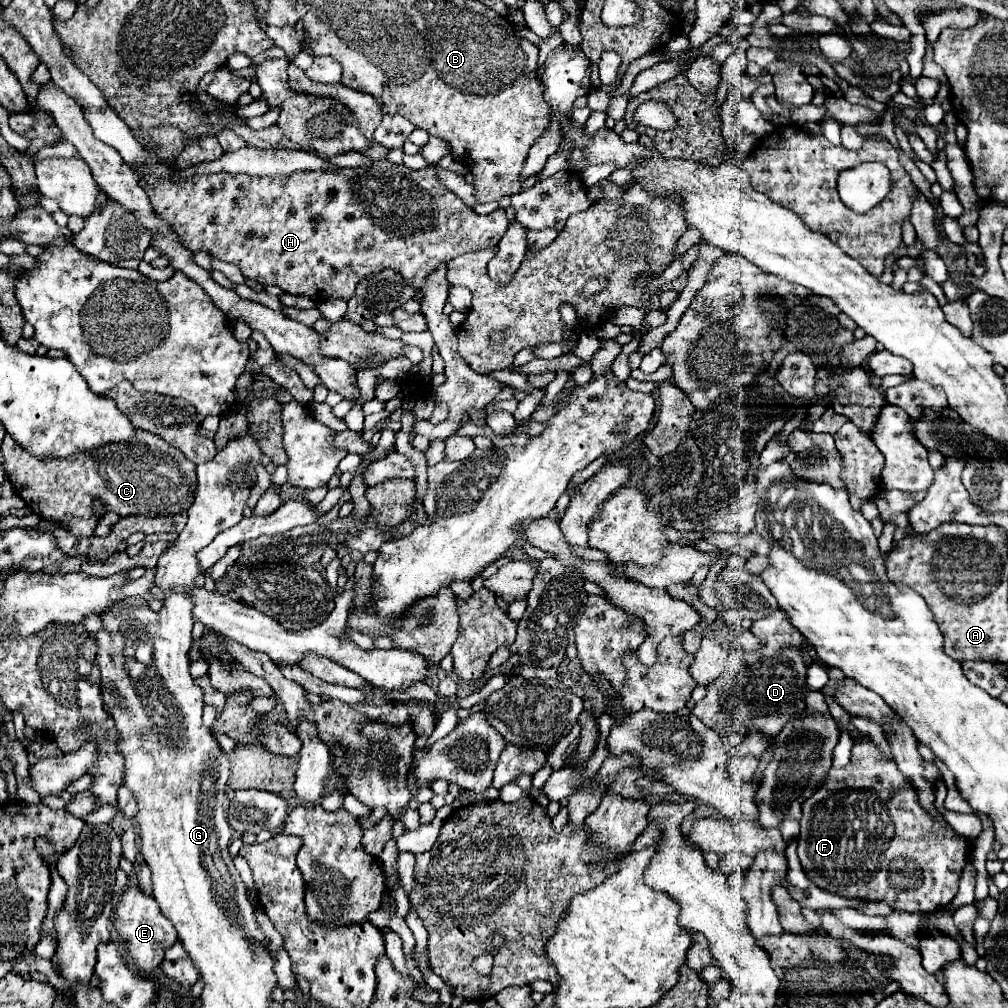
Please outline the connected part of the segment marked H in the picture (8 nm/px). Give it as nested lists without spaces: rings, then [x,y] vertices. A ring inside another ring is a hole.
[[[378,160],[378,162],[372,162],[370,166],[366,168],[344,168],[340,172],[324,172],[324,170],[304,170],[304,172],[294,172],[288,176],[248,176],[248,174],[226,174],[226,172],[218,172],[218,174],[206,174],[206,176],[192,176],[192,178],[180,178],[180,184],[168,184],[168,180],[156,180],[156,178],[142,178],[140,180],[140,186],[146,190],[146,194],[150,196],[152,204],[154,204],[154,210],[156,214],[160,214],[162,218],[166,218],[174,232],[178,234],[180,242],[192,250],[192,252],[206,252],[210,256],[216,256],[218,260],[224,260],[224,262],[232,262],[236,264],[242,274],[246,278],[252,278],[256,282],[262,282],[264,286],[270,286],[270,284],[276,284],[280,286],[284,292],[296,296],[306,296],[312,301],[318,303],[324,298],[344,298],[348,300],[352,294],[354,294],[354,288],[356,284],[370,276],[372,272],[380,272],[382,268],[394,268],[396,272],[400,272],[406,280],[406,284],[414,286],[418,292],[420,288],[424,286],[426,282],[426,276],[430,272],[434,272],[438,268],[440,262],[450,262],[452,258],[456,256],[462,256],[466,252],[472,252],[472,250],[482,250],[482,248],[496,248],[498,242],[502,240],[504,232],[508,230],[508,220],[506,220],[506,214],[504,210],[496,210],[488,216],[480,216],[476,212],[472,212],[456,194],[452,194],[450,190],[446,190],[438,178],[436,178],[436,170],[432,166],[424,168],[424,170],[410,170],[406,168],[404,164],[392,164],[388,160]],[[352,190],[366,190],[366,198],[358,200],[358,196],[352,192]]]

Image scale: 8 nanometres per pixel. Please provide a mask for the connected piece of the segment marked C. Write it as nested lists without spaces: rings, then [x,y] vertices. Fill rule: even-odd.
[[[136,430],[132,444],[108,444],[108,448],[96,448],[96,452],[78,452],[68,460],[34,458],[8,434],[2,452],[2,470],[30,510],[42,518],[66,522],[76,536],[94,536],[96,518],[90,512],[94,498],[102,498],[106,508],[120,516],[166,516],[186,512],[196,496],[196,466],[178,448],[144,430]]]

